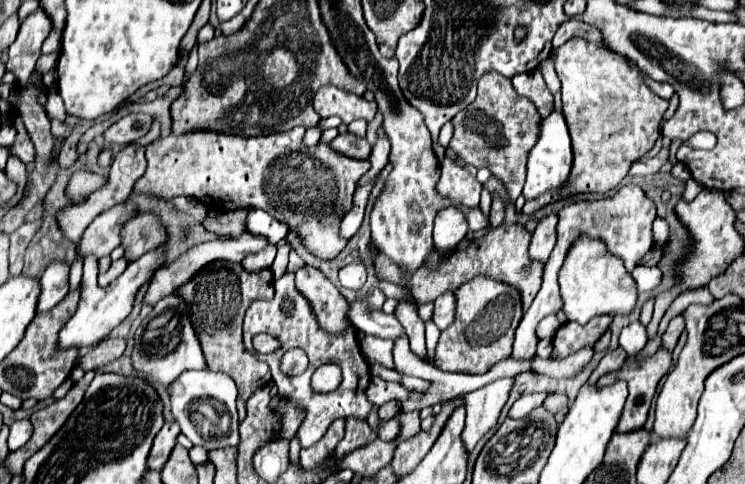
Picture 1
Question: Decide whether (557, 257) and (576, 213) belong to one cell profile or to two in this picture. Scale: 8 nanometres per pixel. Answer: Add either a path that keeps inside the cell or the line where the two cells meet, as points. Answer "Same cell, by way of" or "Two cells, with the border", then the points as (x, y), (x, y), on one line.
Same cell, by way of (567, 233)

